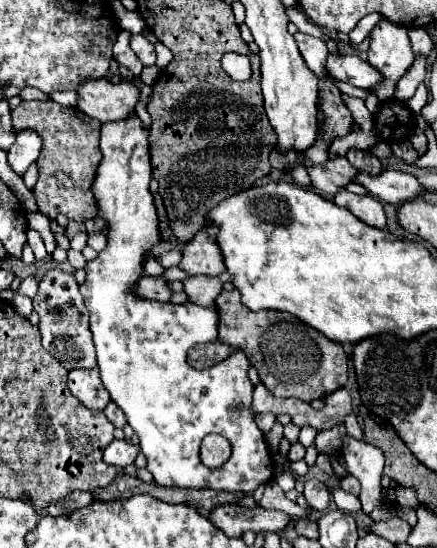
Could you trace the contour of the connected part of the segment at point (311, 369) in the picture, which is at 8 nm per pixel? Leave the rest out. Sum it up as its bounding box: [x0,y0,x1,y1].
[188,290,348,402]

